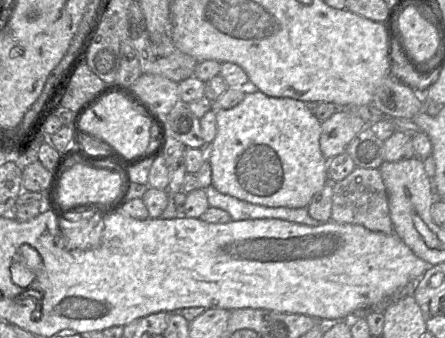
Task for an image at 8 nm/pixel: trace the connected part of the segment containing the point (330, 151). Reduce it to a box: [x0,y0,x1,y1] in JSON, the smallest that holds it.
[319,109,364,160]

